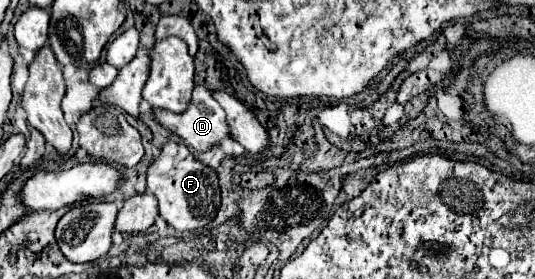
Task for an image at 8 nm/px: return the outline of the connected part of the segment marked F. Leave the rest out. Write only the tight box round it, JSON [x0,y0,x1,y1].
[148,142,220,230]

